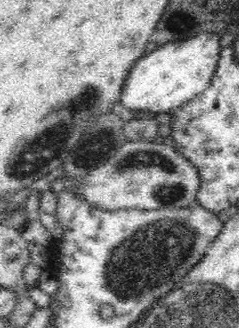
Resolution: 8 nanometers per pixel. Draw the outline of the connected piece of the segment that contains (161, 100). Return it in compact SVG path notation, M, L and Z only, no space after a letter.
M213 32L194 34L187 41L167 43L141 56L125 78L119 100L121 112L126 116L138 115L145 111L169 113L179 109L209 87L216 72L221 44L220 36Z

